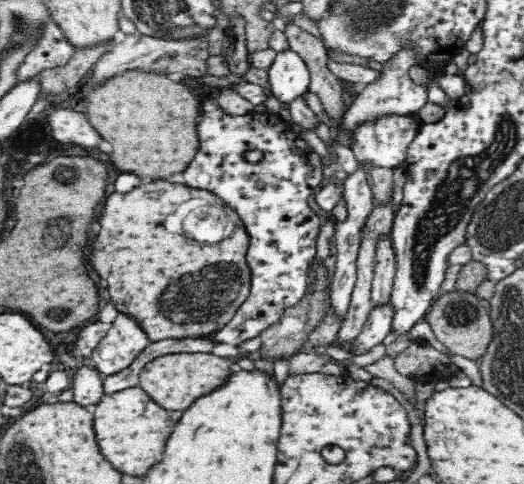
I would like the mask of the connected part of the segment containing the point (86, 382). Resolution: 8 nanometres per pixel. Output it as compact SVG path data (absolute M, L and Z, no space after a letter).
M88 361L77 369L71 388L74 391L73 400L86 407L95 406L104 397L104 375Z

